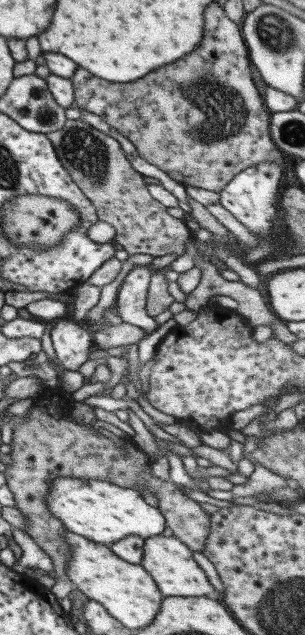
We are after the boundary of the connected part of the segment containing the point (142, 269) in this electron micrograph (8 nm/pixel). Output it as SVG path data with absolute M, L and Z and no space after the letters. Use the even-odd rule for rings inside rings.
M135 265L118 285L113 312L122 323L136 326L144 332L142 338L158 328L152 317L145 312L147 286L152 270L148 266Z

